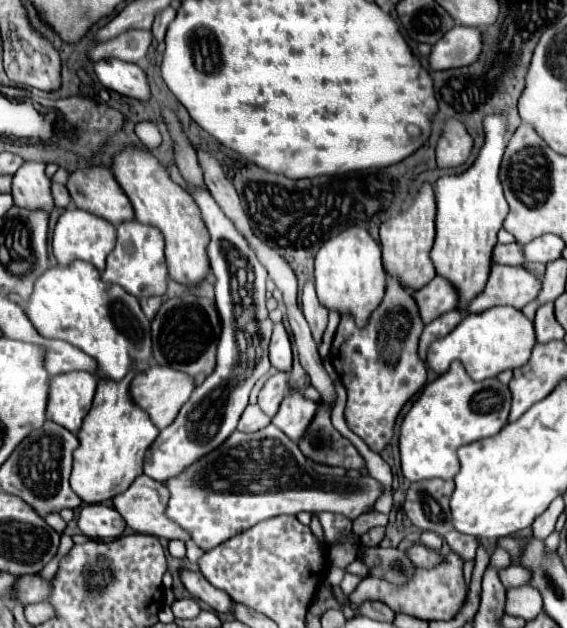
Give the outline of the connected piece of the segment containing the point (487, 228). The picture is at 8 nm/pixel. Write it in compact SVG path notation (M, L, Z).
M503 113L487 115L483 119L483 133L485 143L473 165L457 175L445 175L435 183L437 239L431 261L439 275L459 287L459 309L463 309L463 299L471 299L471 295L483 287L483 279L487 279L487 271L491 269L491 251L497 243L497 231L509 213L499 181L499 165L507 147L507 117Z

